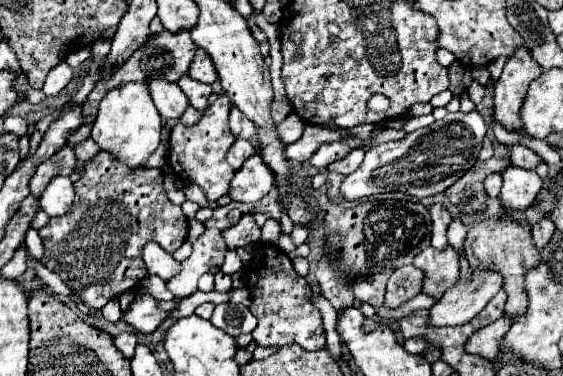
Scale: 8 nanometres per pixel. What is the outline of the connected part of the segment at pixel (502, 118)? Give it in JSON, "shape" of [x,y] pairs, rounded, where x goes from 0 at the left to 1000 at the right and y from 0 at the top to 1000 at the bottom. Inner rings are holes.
{"shape":[[[933,125],[918,130],[911,152],[904,152],[890,205],[879,221],[879,263],[876,263],[876,311],[901,348],[929,348],[925,338],[925,274],[933,269],[940,221],[954,210],[964,184],[943,157]]]}

